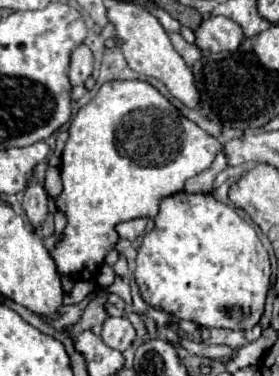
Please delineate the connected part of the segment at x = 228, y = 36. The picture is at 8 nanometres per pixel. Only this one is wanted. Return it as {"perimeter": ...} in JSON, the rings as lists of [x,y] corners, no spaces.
{"perimeter":[[[224,16],[206,18],[196,30],[196,46],[202,52],[230,52],[240,46],[244,40],[242,28]]]}

